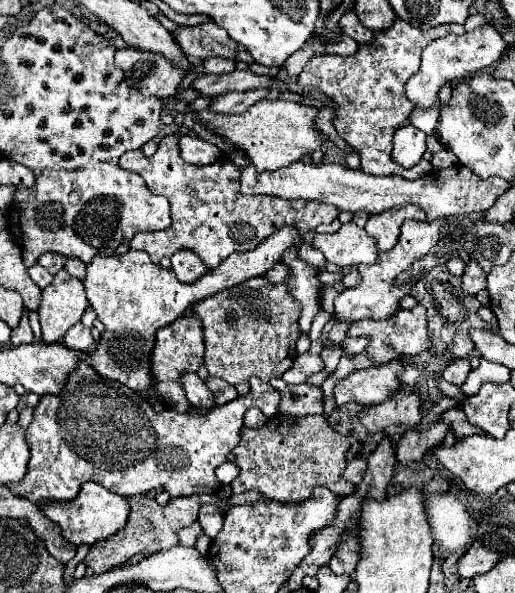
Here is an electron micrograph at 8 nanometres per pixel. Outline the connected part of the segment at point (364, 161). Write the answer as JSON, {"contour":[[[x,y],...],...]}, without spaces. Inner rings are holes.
{"contour":[[[396,19],[394,25],[382,33],[376,33],[370,45],[360,45],[360,49],[350,57],[340,55],[316,55],[312,57],[300,73],[298,87],[306,91],[322,91],[330,95],[338,105],[332,125],[338,135],[360,153],[361,169],[372,175],[402,175],[406,179],[418,179],[432,171],[432,163],[422,161],[410,171],[402,171],[396,163],[390,161],[392,139],[396,129],[408,121],[414,111],[410,99],[404,95],[404,83],[420,69],[420,55],[424,47],[450,33],[464,35],[462,25],[440,25],[434,29],[418,29],[402,19]]]}

